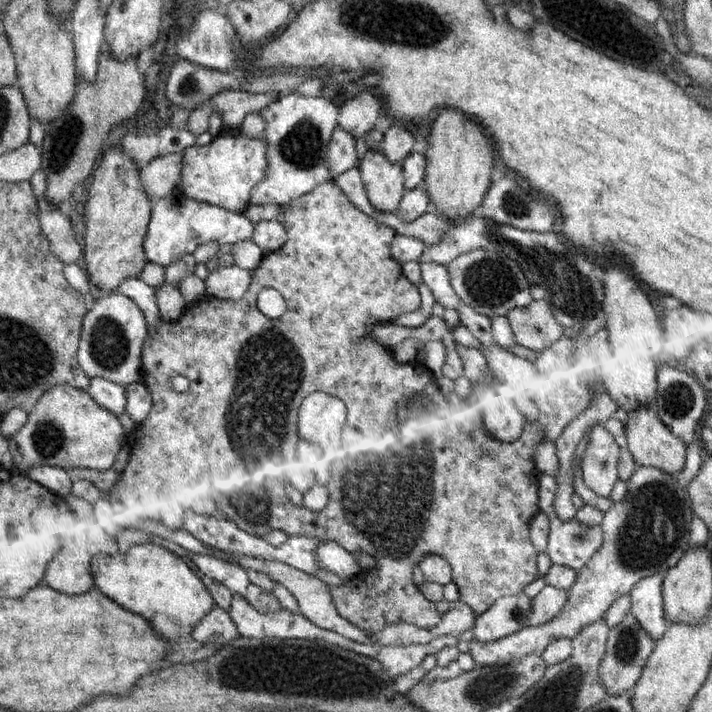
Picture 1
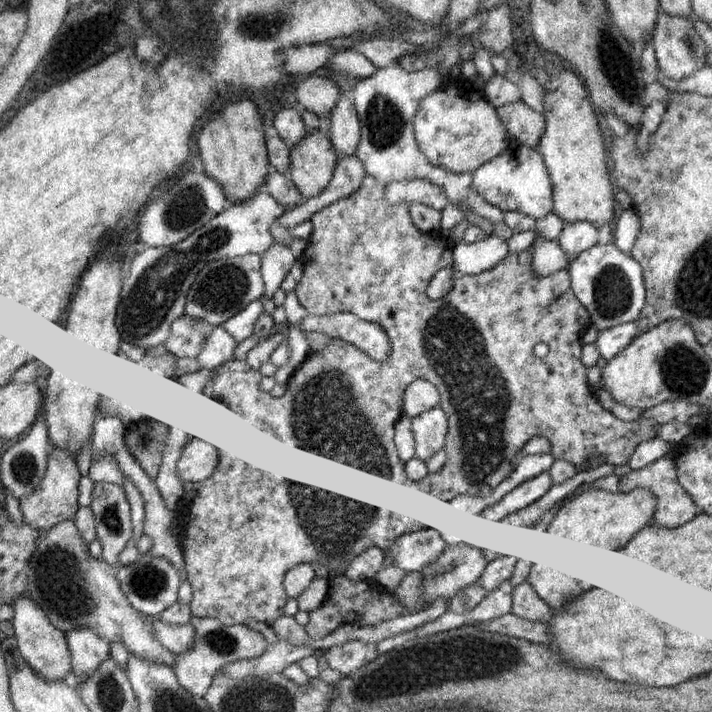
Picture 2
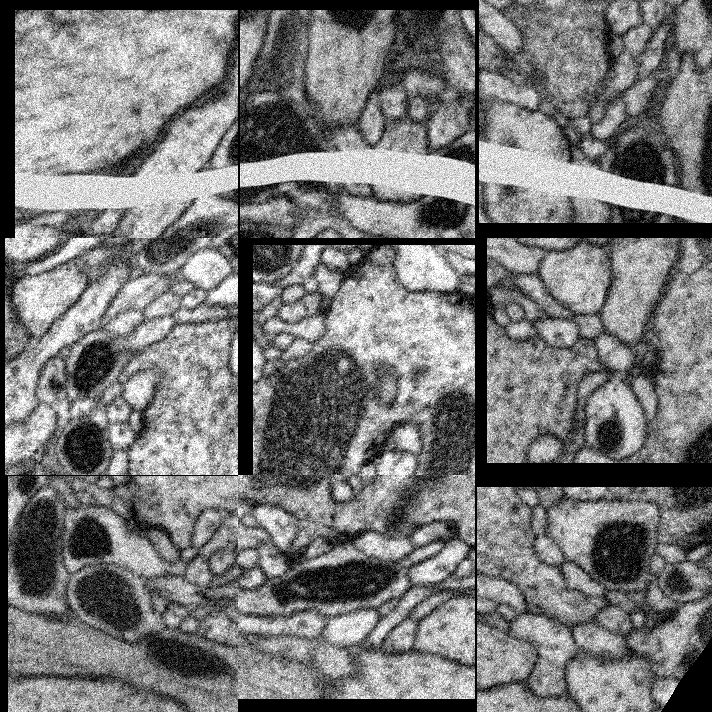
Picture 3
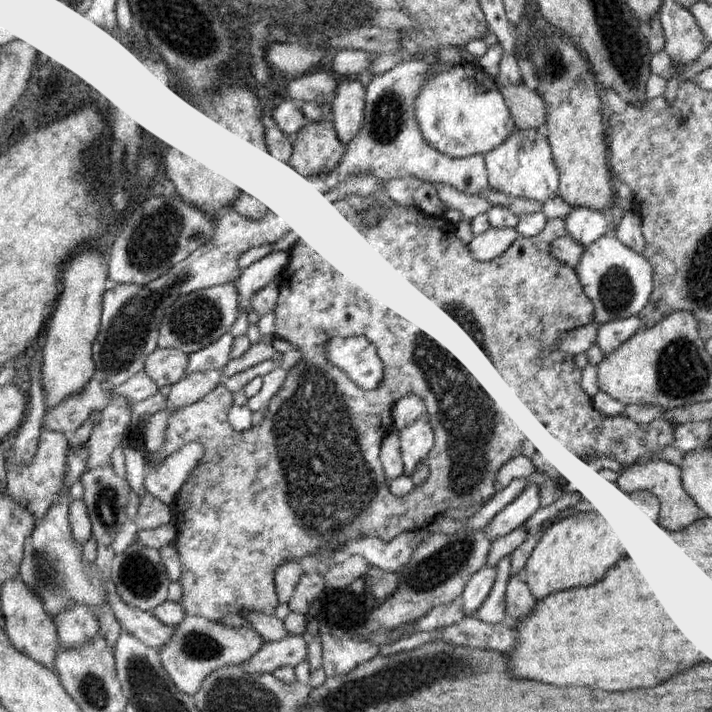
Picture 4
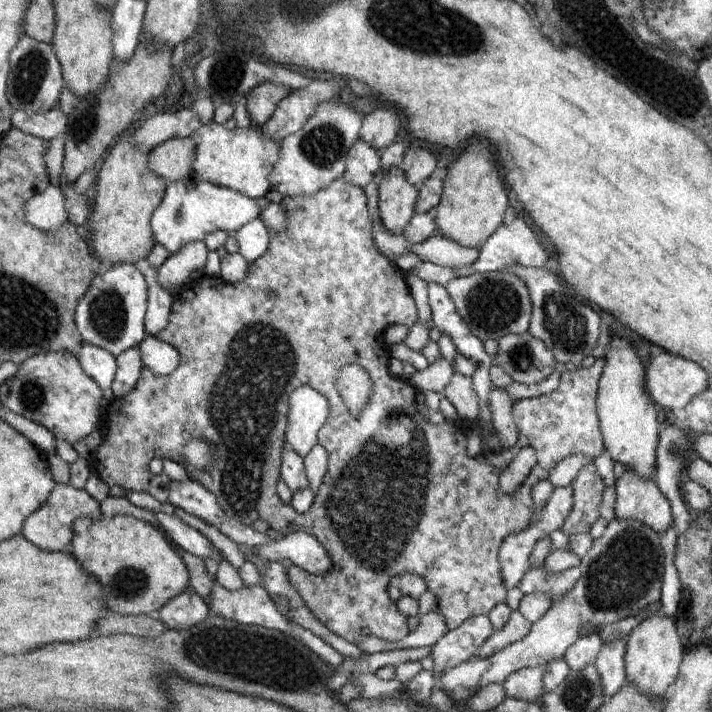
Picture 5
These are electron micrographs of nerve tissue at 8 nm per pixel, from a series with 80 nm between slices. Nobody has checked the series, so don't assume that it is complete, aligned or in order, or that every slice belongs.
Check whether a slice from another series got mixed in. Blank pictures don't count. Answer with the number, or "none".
none

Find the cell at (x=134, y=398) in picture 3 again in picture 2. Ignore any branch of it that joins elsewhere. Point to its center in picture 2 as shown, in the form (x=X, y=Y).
(x=200, y=457)

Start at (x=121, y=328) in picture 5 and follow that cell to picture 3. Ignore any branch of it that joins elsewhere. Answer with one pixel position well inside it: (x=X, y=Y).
(x=615, y=425)

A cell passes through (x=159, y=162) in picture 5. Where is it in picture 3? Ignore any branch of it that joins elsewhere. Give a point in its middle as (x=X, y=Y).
(x=591, y=217)

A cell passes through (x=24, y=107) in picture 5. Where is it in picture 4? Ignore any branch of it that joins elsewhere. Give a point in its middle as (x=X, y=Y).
(x=685, y=43)

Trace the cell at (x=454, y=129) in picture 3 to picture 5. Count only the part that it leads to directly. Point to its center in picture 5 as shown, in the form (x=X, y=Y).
(x=362, y=163)

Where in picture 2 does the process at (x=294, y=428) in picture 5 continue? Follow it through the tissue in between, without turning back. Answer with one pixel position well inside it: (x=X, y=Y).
(x=422, y=396)

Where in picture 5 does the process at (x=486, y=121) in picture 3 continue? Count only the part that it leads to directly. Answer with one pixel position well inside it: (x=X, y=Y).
(x=239, y=159)

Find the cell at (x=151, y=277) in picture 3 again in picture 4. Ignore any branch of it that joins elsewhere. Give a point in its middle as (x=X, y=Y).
(x=108, y=437)

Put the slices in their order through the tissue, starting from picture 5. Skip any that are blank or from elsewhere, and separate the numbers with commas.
5, 1, 2, 4, 3

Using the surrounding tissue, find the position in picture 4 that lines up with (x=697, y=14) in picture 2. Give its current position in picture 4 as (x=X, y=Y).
(x=707, y=10)

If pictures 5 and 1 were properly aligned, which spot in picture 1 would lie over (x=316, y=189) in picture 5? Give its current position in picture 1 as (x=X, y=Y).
(x=298, y=195)

